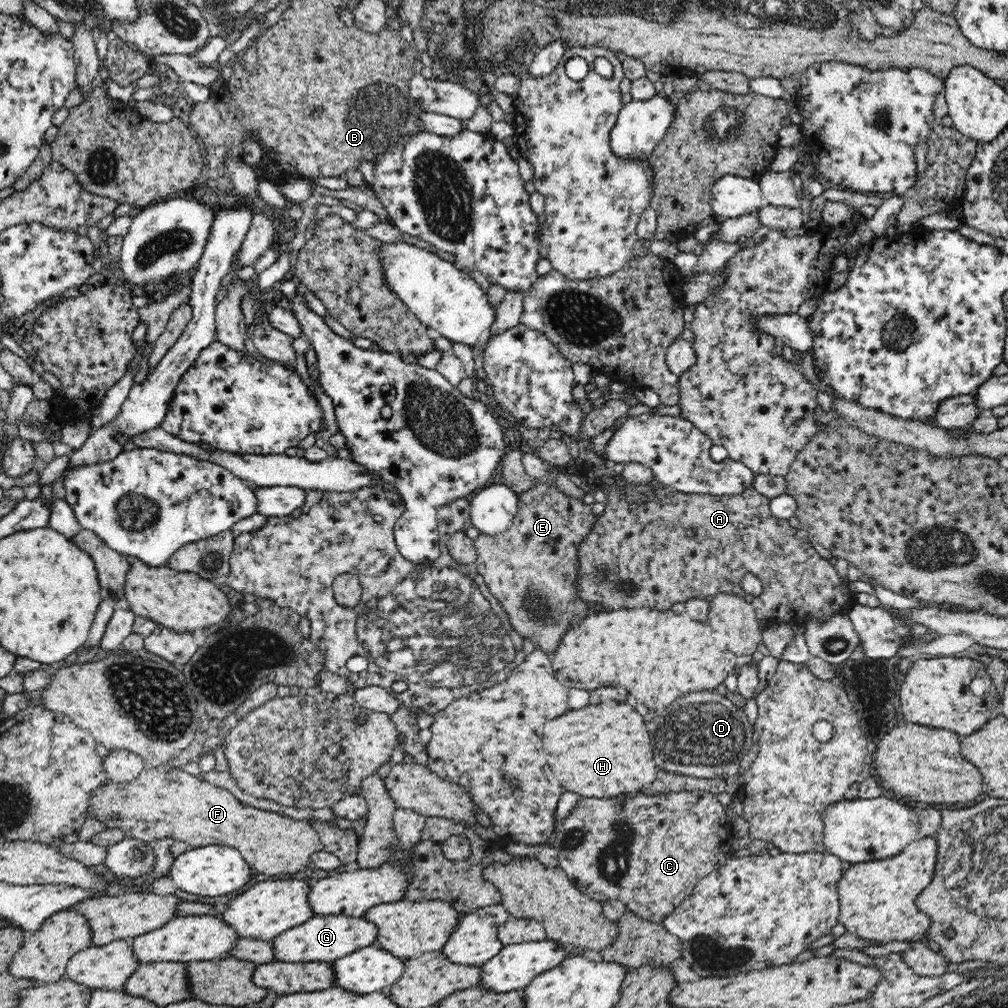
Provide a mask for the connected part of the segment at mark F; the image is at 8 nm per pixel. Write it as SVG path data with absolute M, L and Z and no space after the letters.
M159 767L146 768L136 780L129 783L115 783L109 781L107 785L95 788L89 798L90 816L98 816L107 827L119 828L128 836L135 839L159 841L164 838L174 838L185 842L190 848L205 847L217 844L236 848L241 852L244 860L256 874L276 876L276 874L294 874L300 872L310 864L313 854L326 851L324 843L313 827L313 821L308 819L295 820L272 811L264 811L238 801L228 789L204 781L182 771Z

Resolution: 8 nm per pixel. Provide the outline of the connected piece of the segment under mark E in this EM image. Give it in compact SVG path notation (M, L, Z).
M540 483L519 496L515 520L505 531L494 536L480 533L475 539L477 559L474 565L482 575L488 590L504 607L511 626L518 634L523 638L530 638L536 647L547 654L556 651L562 636L574 622L578 624L580 618L584 618L588 612L600 612L600 606L592 610L590 604L578 599L574 587L574 580L578 574L578 546L582 538L586 538L594 522L596 515L590 511L590 505L565 495L559 487L548 487Z

